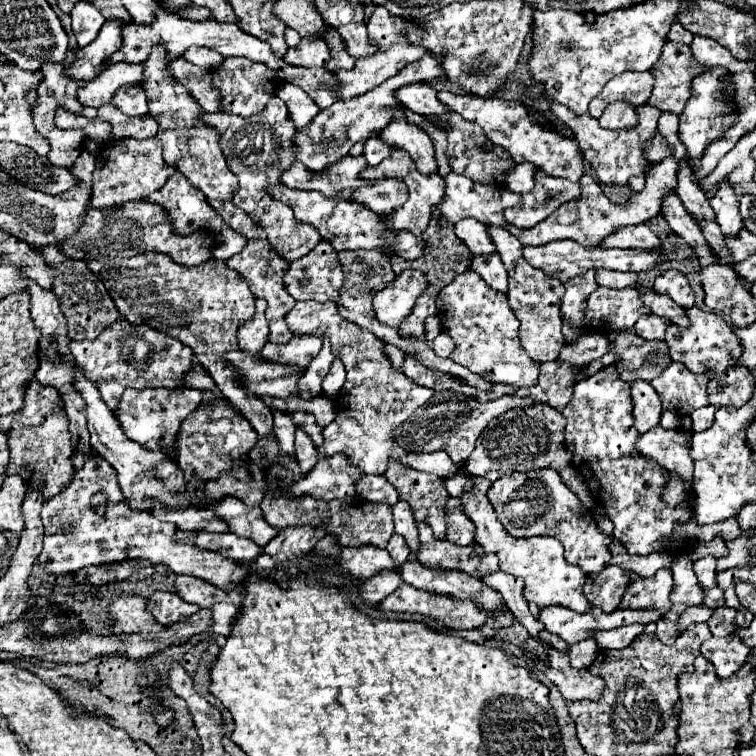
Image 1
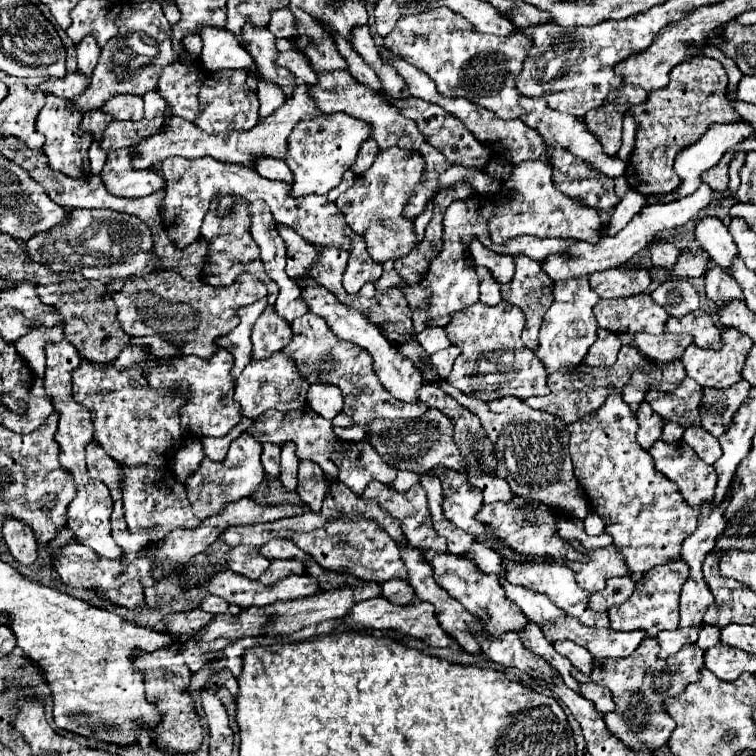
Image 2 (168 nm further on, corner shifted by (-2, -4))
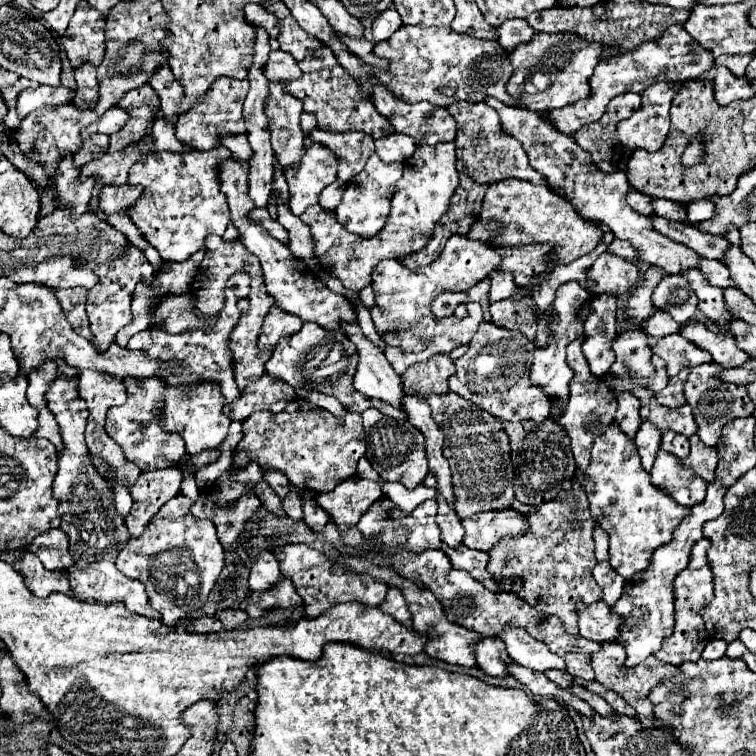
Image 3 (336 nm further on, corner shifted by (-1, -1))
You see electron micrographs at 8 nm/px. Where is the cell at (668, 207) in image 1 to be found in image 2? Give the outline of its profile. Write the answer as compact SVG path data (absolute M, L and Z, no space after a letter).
M707 259L707 269L705 269L705 293L711 301L715 301L717 305L723 305L725 301L733 301L733 299L741 299L741 289L739 285L733 281L733 277L719 267L713 259Z

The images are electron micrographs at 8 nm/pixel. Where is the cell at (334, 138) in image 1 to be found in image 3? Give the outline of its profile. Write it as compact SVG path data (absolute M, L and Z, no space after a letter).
M302 114L300 122L306 138L304 148L306 154L300 162L300 168L286 170L286 180L290 186L290 210L294 216L300 216L308 206L318 202L320 192L336 180L336 158L334 154L316 142L308 138L308 132L316 128L316 122L312 122L312 114Z

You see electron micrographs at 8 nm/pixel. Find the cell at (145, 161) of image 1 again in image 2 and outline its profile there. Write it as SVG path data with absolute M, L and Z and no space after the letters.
M123 147L107 155L107 163L101 171L103 185L117 197L145 197L165 187L165 181L155 167L135 169L133 159L137 157L133 147Z

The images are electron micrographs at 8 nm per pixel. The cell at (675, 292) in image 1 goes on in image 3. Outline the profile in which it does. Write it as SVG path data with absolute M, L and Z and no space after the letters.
M668 276L656 286L654 304L660 310L670 312L678 324L684 324L696 312L698 298L684 276Z

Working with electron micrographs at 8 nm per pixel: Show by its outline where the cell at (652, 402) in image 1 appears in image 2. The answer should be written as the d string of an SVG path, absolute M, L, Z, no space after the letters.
M643 401L637 409L637 421L639 421L639 431L637 431L637 441L643 449L649 449L657 437L661 437L663 429L663 419L651 409L647 401Z

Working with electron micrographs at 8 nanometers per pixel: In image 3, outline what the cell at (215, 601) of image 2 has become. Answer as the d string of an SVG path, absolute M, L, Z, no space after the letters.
M224 610L224 612L216 614L216 618L224 624L226 630L236 630L238 626L242 626L248 620L248 614L244 614L244 610Z

